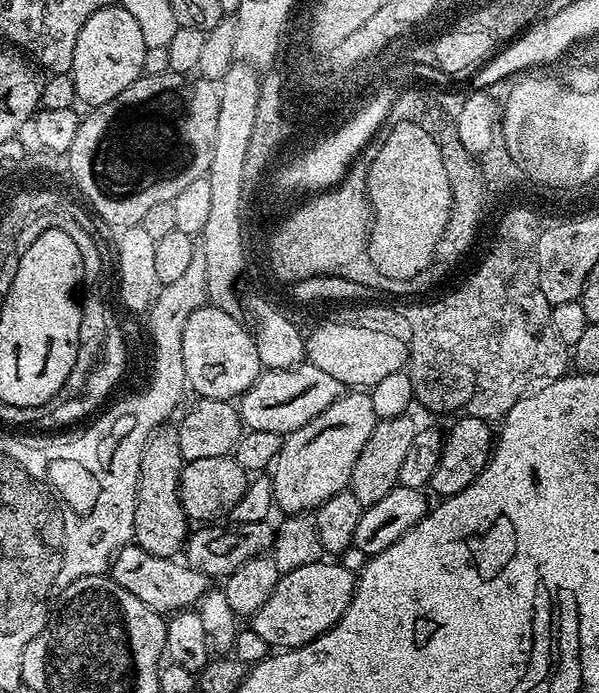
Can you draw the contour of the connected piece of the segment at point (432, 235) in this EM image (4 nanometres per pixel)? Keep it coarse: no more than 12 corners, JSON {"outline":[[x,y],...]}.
{"outline":[[397,137],[372,168],[372,260],[411,276],[451,218],[441,141]]}

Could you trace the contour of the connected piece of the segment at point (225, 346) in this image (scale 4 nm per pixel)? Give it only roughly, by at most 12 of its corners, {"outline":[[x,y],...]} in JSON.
{"outline":[[205,304],[178,356],[201,399],[242,396],[262,371],[253,333]]}

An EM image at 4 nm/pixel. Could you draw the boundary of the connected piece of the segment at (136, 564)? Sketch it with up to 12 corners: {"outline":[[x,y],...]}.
{"outline":[[134,542],[110,578],[150,610],[192,610],[210,591],[205,572]]}

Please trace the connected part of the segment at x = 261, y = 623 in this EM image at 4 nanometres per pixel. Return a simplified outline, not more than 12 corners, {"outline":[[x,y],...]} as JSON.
{"outline":[[283,573],[250,626],[272,650],[314,642],[346,614],[357,573]]}

